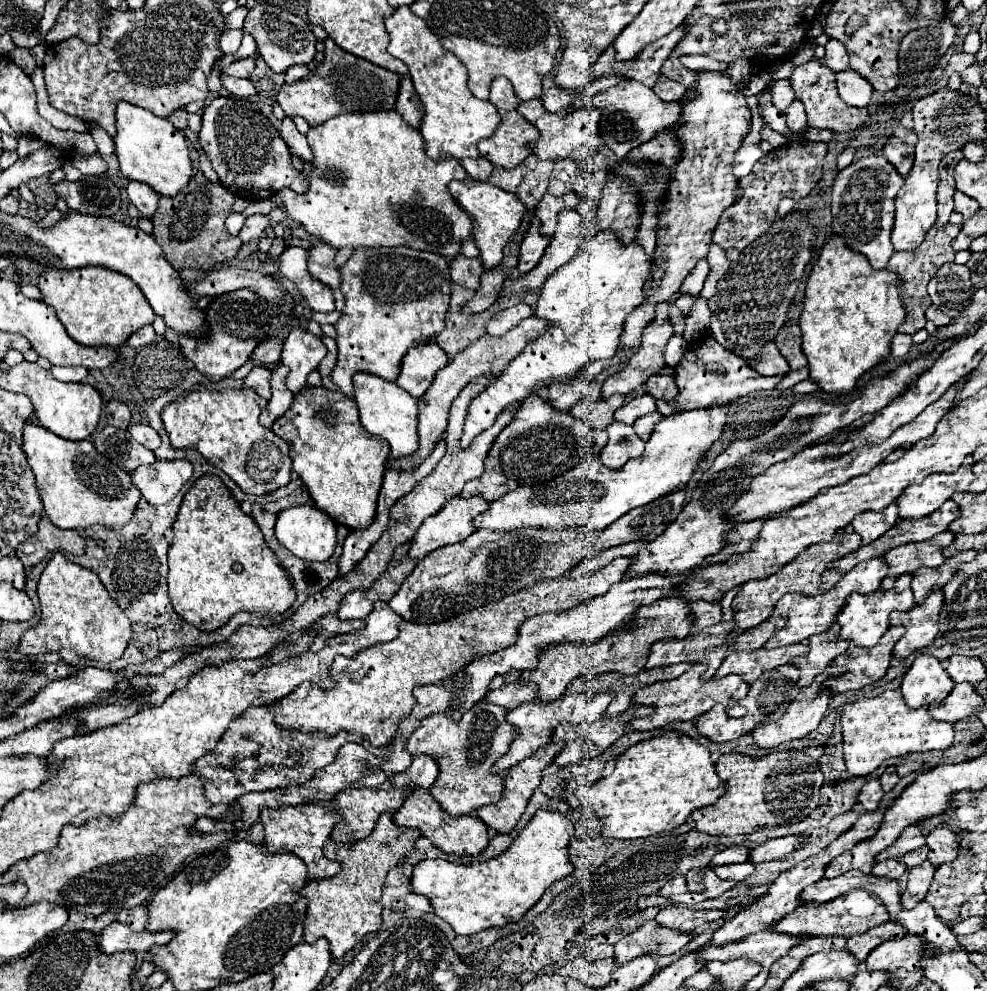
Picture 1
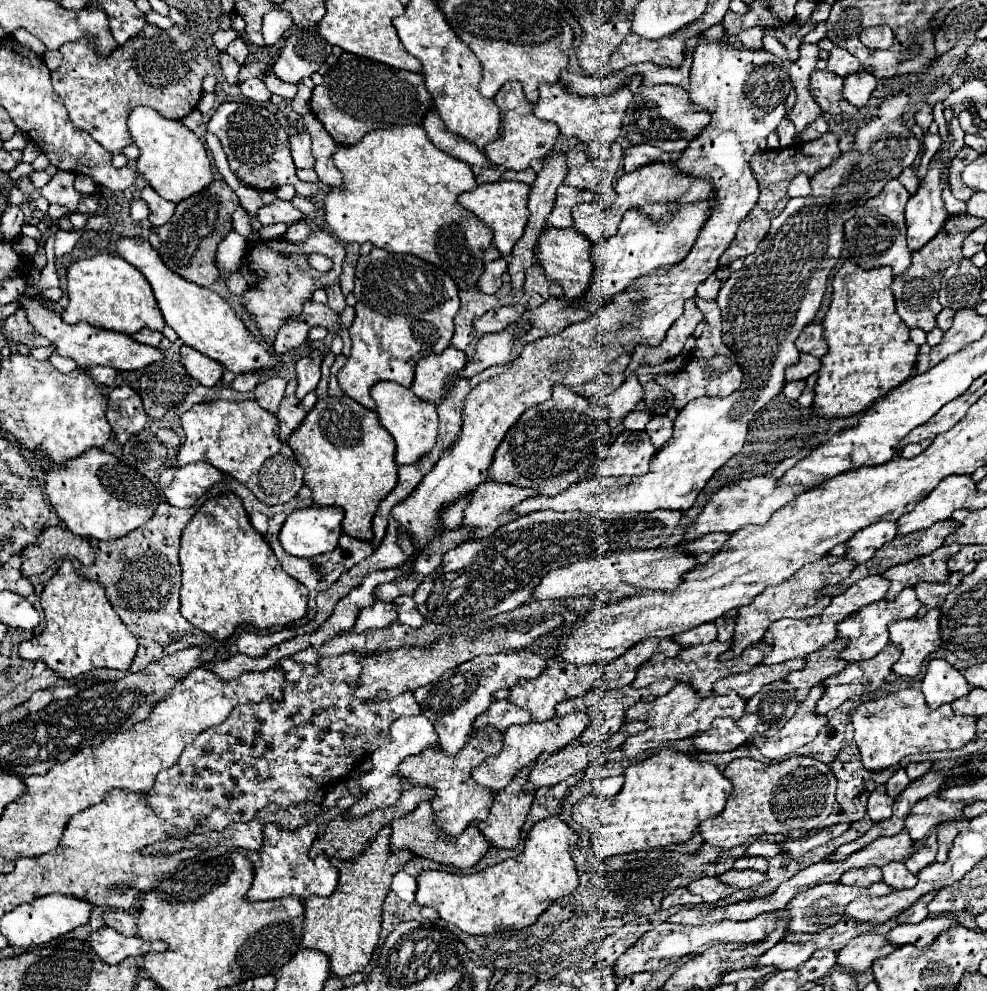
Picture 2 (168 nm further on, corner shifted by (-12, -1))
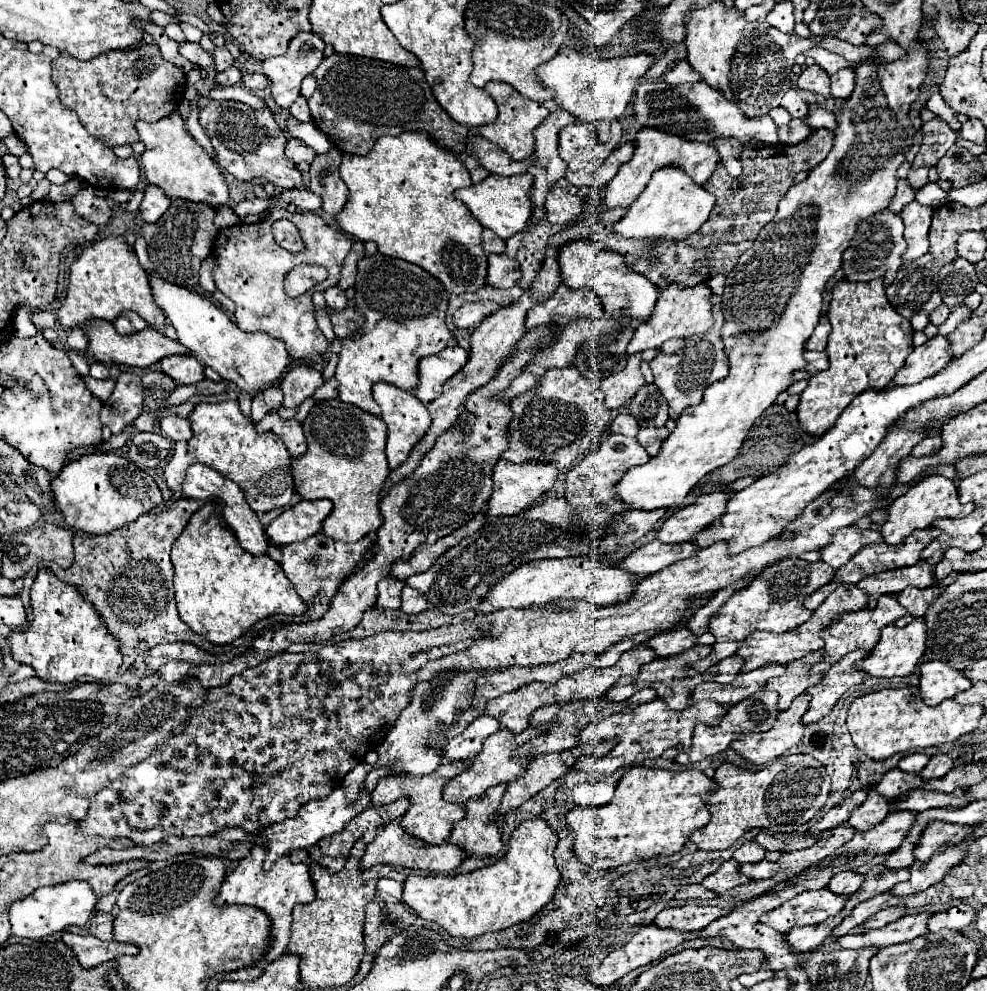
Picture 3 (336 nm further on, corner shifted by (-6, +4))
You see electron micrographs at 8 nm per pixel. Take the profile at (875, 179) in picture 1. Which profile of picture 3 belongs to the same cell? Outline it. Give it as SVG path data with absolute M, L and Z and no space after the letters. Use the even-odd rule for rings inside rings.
M889 209L881 211L873 219L865 221L859 225L857 235L853 237L849 249L843 253L843 273L847 281L873 281L873 279L883 279L885 287L893 283L897 269L901 267L903 251L907 243L903 239L903 221L899 215L891 213Z

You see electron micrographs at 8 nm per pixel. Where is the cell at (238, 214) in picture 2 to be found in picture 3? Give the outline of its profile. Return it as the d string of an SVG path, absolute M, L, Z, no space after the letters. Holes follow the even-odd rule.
M173 111L173 115L167 115L165 119L159 119L155 123L137 121L137 131L147 147L141 155L141 167L151 185L161 187L171 199L177 197L187 201L201 201L213 207L229 201L227 183L221 169L207 155L207 151L189 135L179 111Z

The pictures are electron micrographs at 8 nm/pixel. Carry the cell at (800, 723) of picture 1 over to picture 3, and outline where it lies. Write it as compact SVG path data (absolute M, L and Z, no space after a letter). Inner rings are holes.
M803 693L793 701L793 705L787 711L779 713L775 725L769 731L745 735L743 739L733 741L731 749L753 765L765 765L777 759L787 749L791 749L801 741L805 731L801 717L807 711L807 707L809 707L809 695Z

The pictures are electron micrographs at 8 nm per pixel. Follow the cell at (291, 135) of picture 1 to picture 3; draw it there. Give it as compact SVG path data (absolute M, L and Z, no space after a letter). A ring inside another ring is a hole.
M289 139L287 147L285 147L285 155L293 163L301 163L301 161L311 163L317 153L309 145L305 145L301 139Z

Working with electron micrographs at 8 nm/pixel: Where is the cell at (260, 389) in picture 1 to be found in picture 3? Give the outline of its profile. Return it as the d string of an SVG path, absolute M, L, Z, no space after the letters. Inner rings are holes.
M279 385L267 387L261 393L255 393L253 397L253 409L251 409L251 419L257 423L263 419L263 415L267 415L269 411L277 411L283 403L283 393L279 389Z

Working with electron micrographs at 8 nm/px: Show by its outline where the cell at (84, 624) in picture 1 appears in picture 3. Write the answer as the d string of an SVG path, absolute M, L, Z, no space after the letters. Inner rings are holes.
M39 569L31 587L33 621L25 631L9 635L11 657L31 665L35 675L51 683L73 683L77 677L111 681L121 667L117 639L109 635L95 609L73 587L55 579L49 569Z

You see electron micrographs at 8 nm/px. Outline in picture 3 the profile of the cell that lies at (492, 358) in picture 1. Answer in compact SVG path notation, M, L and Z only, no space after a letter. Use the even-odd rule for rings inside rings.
M559 285L559 289L547 301L537 303L527 315L527 329L545 325L545 323L559 323L567 325L573 319L591 317L601 319L603 307L601 299L587 289L571 289L567 285Z

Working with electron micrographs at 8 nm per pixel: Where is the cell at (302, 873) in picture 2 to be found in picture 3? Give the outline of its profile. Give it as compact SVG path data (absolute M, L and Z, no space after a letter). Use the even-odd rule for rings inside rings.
M253 845L251 853L245 859L241 859L237 863L237 867L225 877L217 897L213 901L215 901L215 905L251 905L251 907L265 911L265 915L269 917L269 923L271 923L271 933L269 933L271 945L269 945L269 951L265 953L263 961L275 961L285 953L285 947L289 943L293 907L297 903L311 903L315 899L315 889L311 883L309 867L305 863L293 865L289 861L289 857L283 855L275 861L271 871L263 871L261 869L263 859L265 859L265 849L261 845Z

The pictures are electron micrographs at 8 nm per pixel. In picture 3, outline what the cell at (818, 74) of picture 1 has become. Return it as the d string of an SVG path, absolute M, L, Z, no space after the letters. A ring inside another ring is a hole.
M811 65L807 67L799 79L797 79L797 87L799 89L807 89L813 93L821 93L825 97L829 97L829 75L825 71L821 71L821 67Z

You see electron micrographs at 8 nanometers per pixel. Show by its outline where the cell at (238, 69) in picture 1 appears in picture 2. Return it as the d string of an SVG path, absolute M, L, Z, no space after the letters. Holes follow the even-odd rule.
M221 52L219 54L219 68L221 68L221 74L225 76L225 80L229 84L237 84L239 82L239 72L243 66L235 64L235 60L231 60L231 56L227 56L227 52Z

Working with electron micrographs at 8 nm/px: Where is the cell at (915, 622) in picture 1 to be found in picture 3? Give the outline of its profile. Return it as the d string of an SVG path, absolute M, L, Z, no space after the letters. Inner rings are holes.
M913 619L909 625L897 629L895 625L887 625L881 629L881 641L877 647L861 661L855 663L855 669L865 671L871 677L907 677L915 673L915 667L925 653L925 623L923 619Z

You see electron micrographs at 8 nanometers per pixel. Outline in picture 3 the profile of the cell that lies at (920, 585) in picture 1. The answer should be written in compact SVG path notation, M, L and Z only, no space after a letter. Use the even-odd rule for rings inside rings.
M937 585L927 587L927 589L907 587L905 591L901 591L901 595L897 595L897 601L899 601L899 605L903 605L907 609L907 613L911 617L917 619L917 617L925 615L925 611L937 599L937 595L939 595L939 587Z

